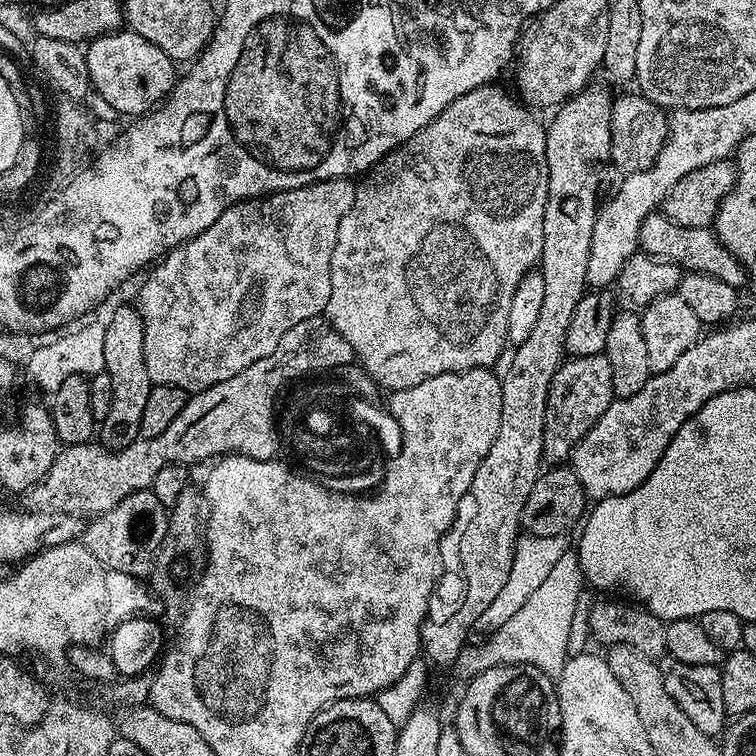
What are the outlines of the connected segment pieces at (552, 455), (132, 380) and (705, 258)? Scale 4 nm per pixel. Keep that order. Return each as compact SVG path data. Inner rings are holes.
M602 354L599 356L574 356L565 359L554 374L546 402L546 426L544 427L544 458L549 465L560 466L571 457L578 442L602 418L602 414L612 405L612 371L610 362Z
M135 307L120 308L104 324L105 368L110 374L114 398L110 402L110 414L99 421L98 440L105 448L125 448L141 439L140 427L146 402L150 398L153 382L146 370L144 357L144 323Z
M660 210L651 212L646 222L642 222L640 248L657 256L659 260L674 262L682 270L701 272L710 278L718 278L718 282L726 282L726 286L734 286L740 290L748 284L748 272L742 262L738 262L738 258L734 258L734 254L730 254L730 250L722 246L712 228L678 226L670 222L670 218L666 218Z

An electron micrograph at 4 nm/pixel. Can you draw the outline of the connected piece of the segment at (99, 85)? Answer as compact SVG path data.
M121 30L91 41L84 53L88 79L95 95L106 98L121 117L139 118L155 109L178 79L177 65L154 42Z

